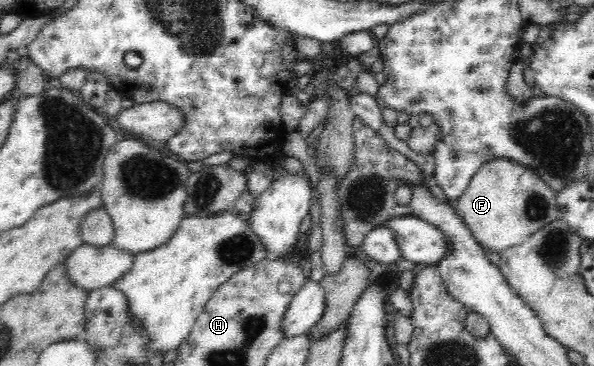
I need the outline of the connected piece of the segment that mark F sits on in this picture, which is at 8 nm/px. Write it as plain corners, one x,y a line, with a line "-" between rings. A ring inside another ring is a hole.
509,156
493,158
481,164
453,206
482,248
494,252
522,244
539,228
559,218
552,188
534,167
512,160

